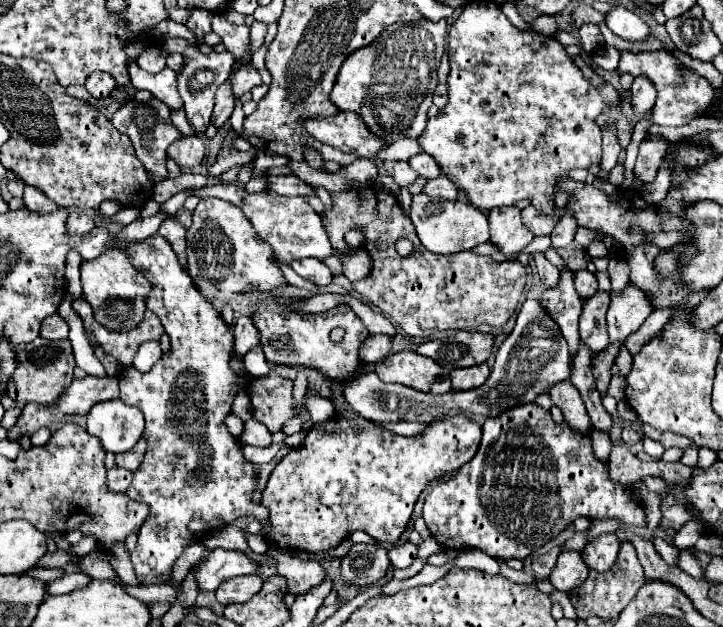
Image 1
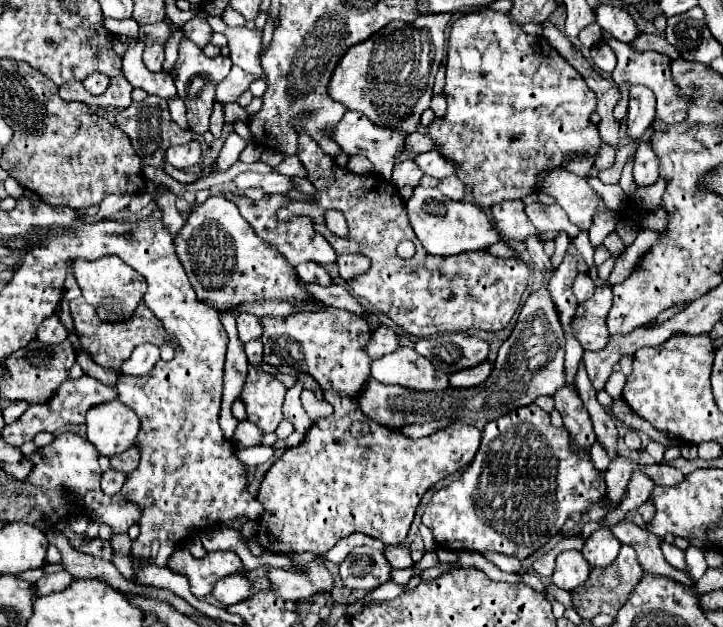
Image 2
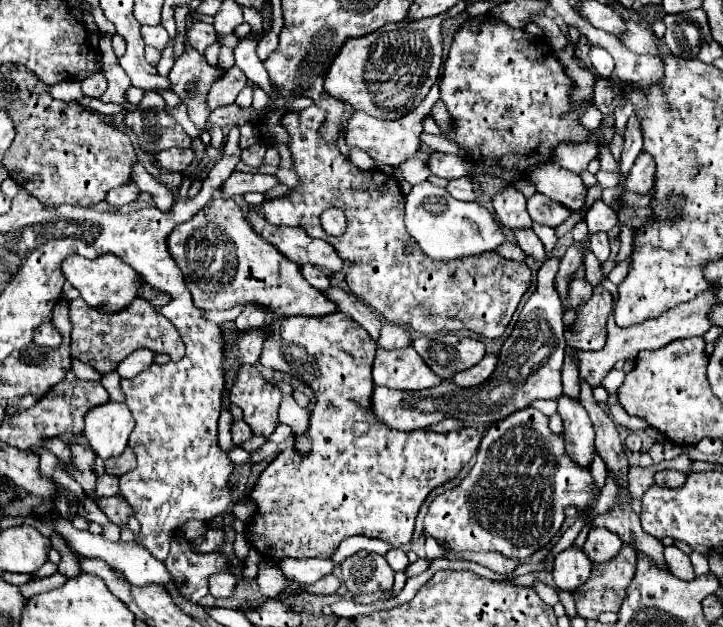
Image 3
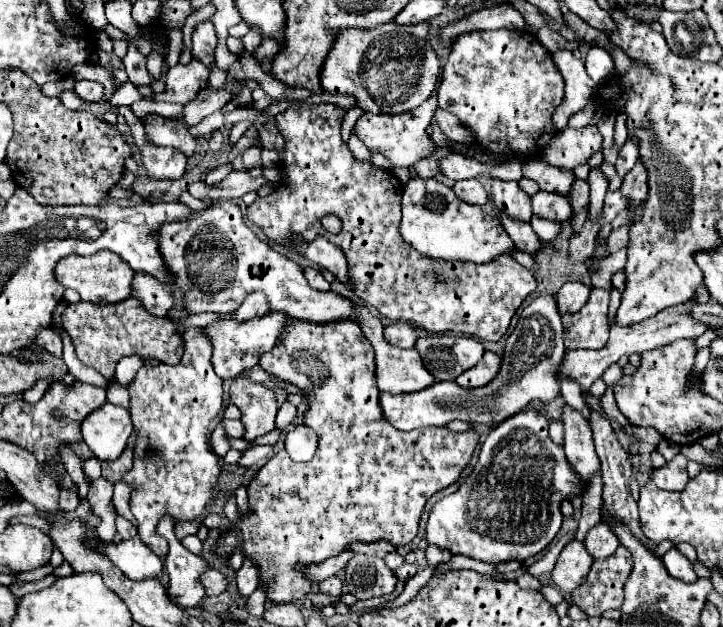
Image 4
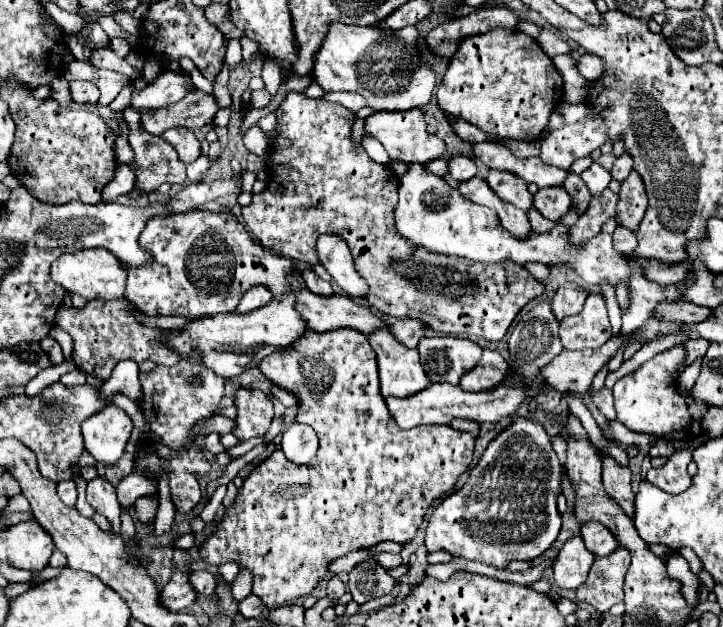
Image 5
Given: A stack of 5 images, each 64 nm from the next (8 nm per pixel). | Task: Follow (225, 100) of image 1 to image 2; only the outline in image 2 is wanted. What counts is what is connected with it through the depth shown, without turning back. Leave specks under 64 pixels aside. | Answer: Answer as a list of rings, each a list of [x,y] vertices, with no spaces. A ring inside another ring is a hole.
[[[216,104],[214,106],[214,112],[212,112],[212,118],[210,118],[210,132],[214,134],[216,140],[222,134],[222,126],[224,126],[224,106],[222,104]]]

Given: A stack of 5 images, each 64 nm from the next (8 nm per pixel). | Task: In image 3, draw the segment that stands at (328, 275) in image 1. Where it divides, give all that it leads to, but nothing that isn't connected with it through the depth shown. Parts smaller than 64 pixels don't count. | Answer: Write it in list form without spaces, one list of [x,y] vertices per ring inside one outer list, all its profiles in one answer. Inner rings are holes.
[[[304,264],[300,268],[302,268],[302,274],[304,274],[308,284],[316,286],[318,290],[326,290],[330,286],[330,278],[328,278],[328,274],[322,268],[316,268],[312,264]]]

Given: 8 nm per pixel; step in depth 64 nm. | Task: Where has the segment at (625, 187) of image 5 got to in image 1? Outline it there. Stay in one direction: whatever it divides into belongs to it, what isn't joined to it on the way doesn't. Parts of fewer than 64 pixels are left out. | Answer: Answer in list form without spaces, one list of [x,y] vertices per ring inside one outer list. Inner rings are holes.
[[[646,136],[642,140],[638,160],[634,166],[634,174],[642,182],[652,182],[656,178],[656,172],[664,158],[664,144],[668,144],[668,140],[664,136]]]

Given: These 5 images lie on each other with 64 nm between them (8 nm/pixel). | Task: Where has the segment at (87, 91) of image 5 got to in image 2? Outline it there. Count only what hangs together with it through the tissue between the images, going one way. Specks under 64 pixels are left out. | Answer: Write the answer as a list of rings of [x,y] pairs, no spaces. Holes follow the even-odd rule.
[[[92,74],[92,76],[88,76],[84,82],[84,88],[88,90],[88,92],[92,92],[92,94],[104,94],[106,92],[106,88],[110,86],[110,78],[108,76],[104,76],[104,74]]]

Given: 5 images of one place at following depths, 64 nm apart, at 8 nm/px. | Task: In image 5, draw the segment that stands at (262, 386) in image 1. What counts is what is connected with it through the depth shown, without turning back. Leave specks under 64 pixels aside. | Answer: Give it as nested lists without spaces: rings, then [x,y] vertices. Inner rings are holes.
[[[236,388],[234,404],[238,408],[234,436],[240,440],[250,440],[254,436],[264,436],[274,418],[274,404],[270,396],[254,388]]]

